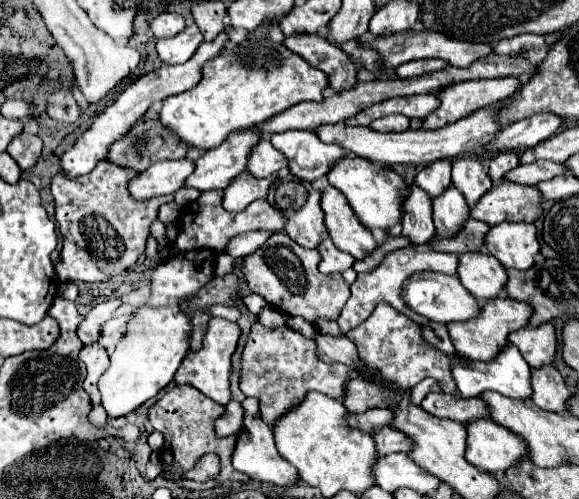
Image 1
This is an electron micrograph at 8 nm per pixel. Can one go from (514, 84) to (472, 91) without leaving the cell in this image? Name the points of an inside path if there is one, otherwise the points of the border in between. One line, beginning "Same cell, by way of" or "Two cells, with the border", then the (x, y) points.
Same cell, by way of (493, 91)

